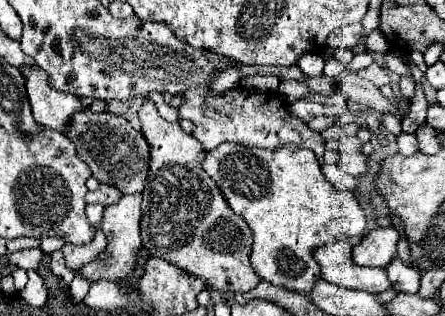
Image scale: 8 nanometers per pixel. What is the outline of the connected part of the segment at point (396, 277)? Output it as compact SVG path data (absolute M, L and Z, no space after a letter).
M394 257L388 267L388 279L392 281L396 291L404 291L404 293L418 293L420 287L420 273L414 271L412 267L404 265L398 257Z

